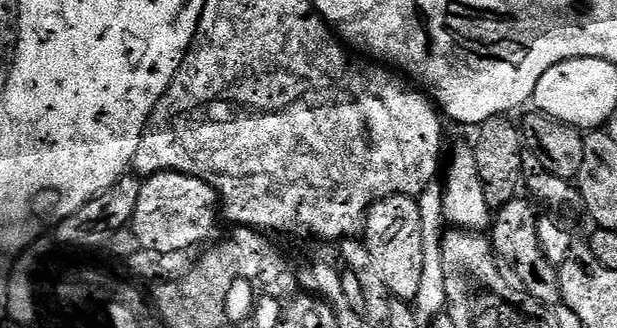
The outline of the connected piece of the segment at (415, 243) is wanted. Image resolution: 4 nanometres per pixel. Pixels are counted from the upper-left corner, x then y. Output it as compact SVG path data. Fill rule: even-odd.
M389 196L376 201L366 214L364 239L394 298L417 301L420 278L424 274L424 230L417 199L412 196Z

